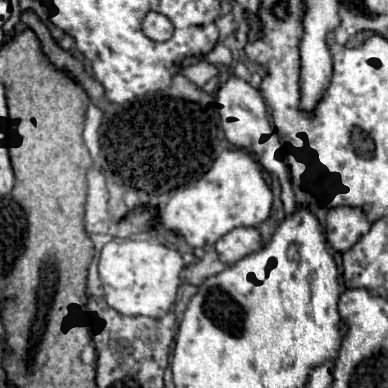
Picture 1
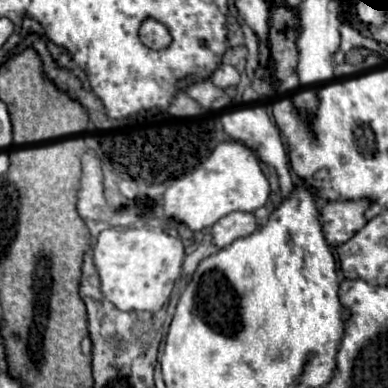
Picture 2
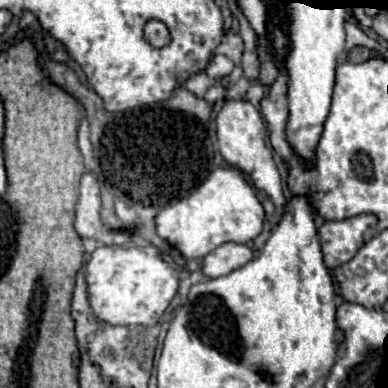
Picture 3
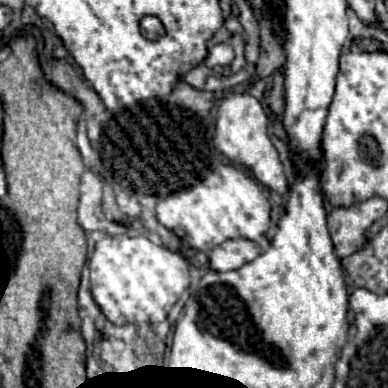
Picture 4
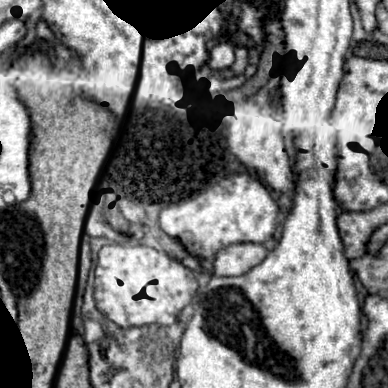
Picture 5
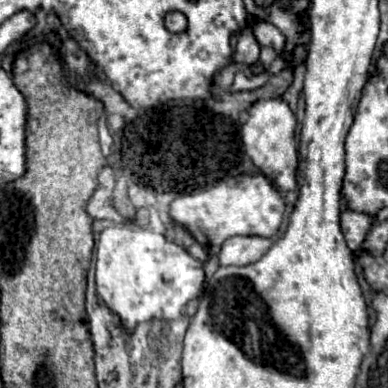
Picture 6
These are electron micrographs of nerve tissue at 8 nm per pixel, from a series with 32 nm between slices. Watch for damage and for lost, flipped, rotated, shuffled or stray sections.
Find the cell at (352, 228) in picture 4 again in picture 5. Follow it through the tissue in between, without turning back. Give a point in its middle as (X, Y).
(356, 229)

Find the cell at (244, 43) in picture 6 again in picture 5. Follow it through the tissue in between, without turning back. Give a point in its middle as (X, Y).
(222, 57)

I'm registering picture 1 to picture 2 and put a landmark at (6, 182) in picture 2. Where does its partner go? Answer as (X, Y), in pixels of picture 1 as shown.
(11, 201)

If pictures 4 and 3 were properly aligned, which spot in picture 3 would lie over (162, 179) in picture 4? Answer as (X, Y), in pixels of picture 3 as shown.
(160, 188)

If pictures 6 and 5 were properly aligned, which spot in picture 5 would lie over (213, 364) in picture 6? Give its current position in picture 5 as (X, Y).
(209, 368)

